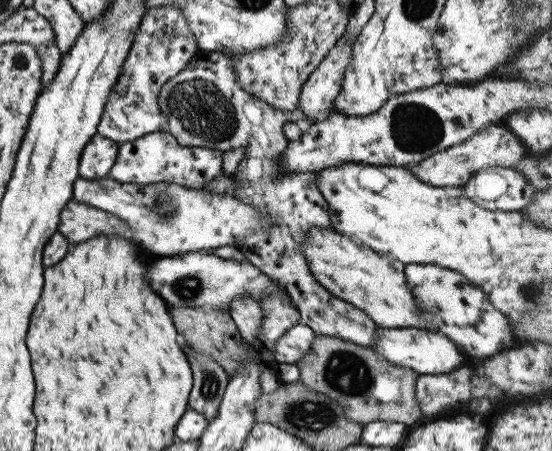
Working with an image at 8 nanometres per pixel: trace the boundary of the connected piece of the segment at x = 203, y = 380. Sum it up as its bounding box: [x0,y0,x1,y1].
[177,333,228,420]

